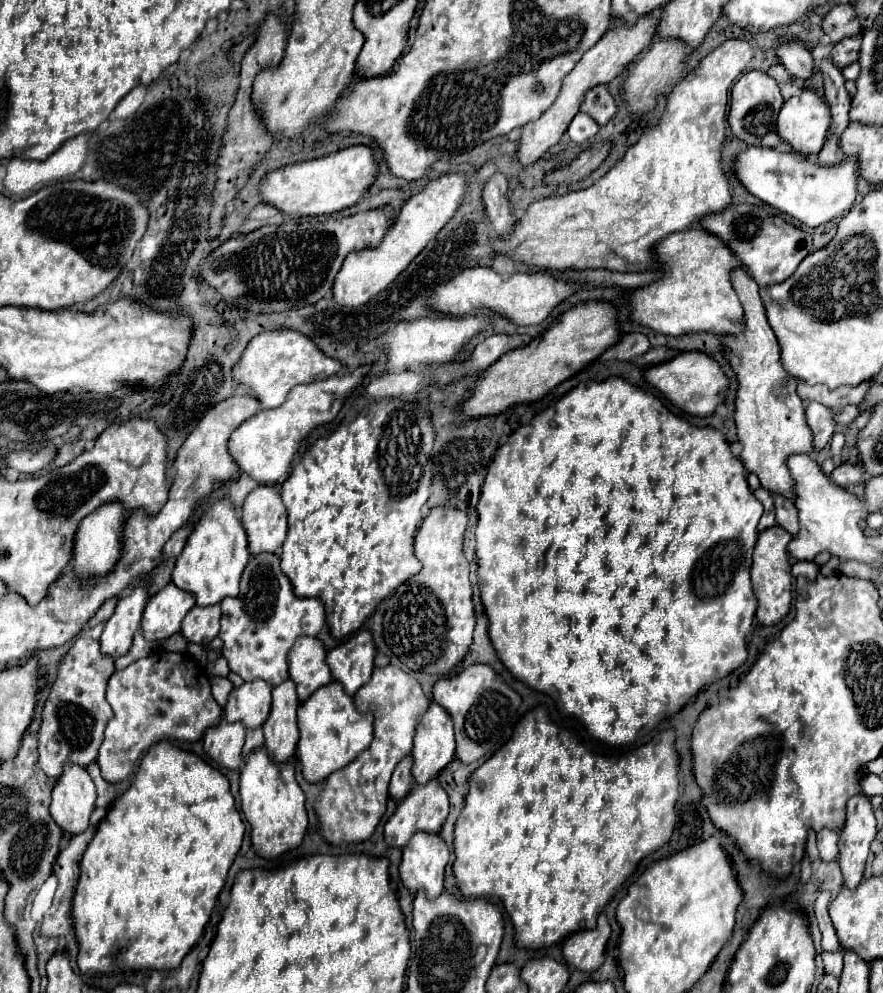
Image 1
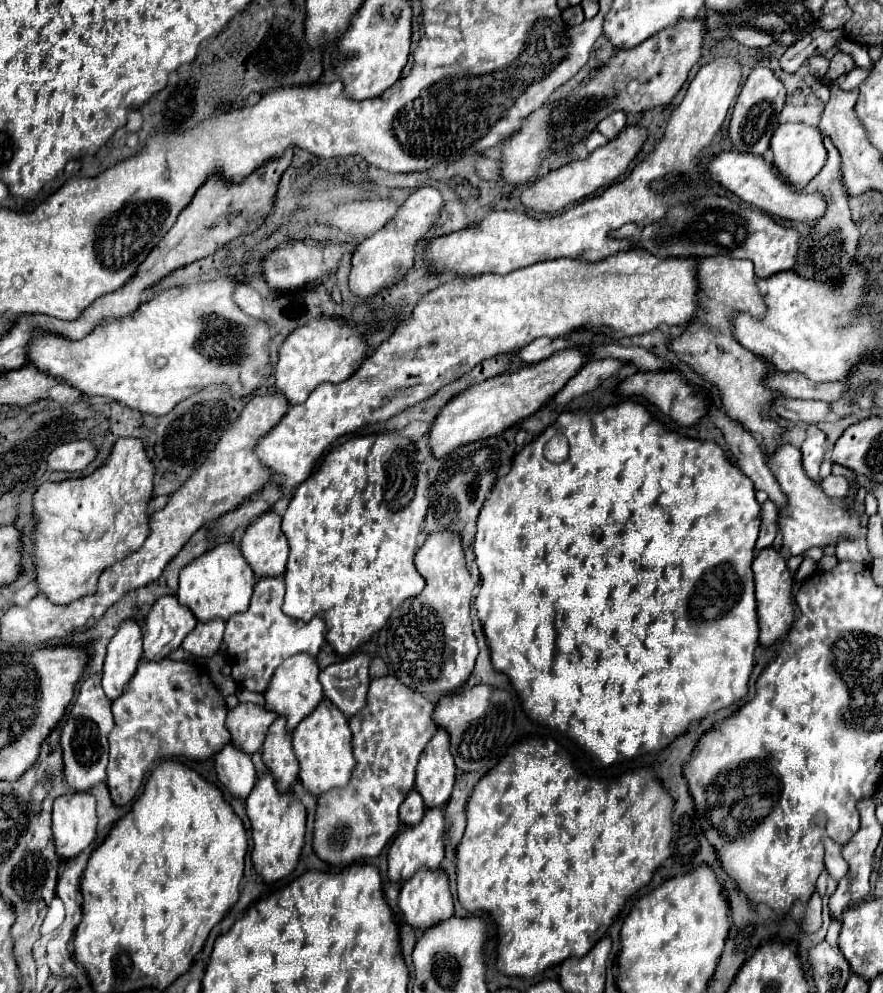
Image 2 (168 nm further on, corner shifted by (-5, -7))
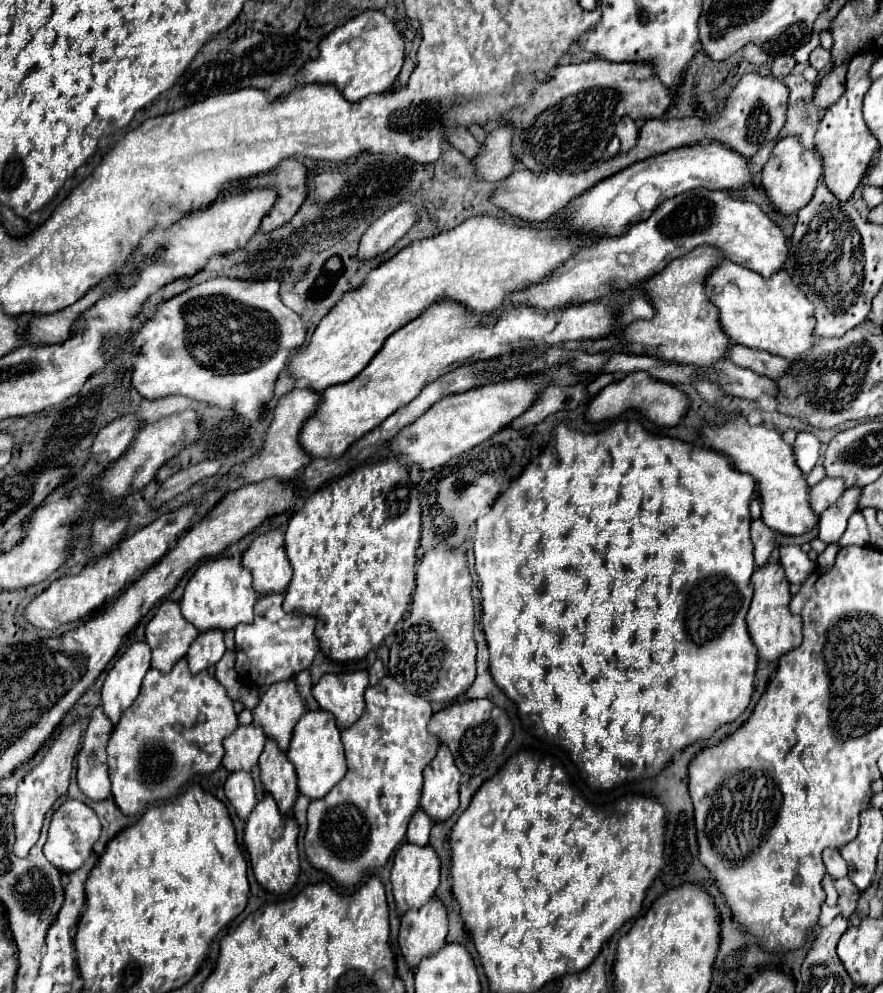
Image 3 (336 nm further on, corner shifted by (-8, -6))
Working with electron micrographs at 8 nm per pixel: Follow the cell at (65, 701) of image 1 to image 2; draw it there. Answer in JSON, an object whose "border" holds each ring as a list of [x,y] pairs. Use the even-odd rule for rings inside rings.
{"border":[[[91,675],[81,683],[79,697],[71,709],[69,721],[61,733],[61,747],[63,747],[63,761],[65,761],[65,779],[75,791],[89,791],[97,783],[105,781],[107,769],[107,735],[113,729],[113,715],[111,715],[111,701],[105,697],[101,689],[101,675]]]}

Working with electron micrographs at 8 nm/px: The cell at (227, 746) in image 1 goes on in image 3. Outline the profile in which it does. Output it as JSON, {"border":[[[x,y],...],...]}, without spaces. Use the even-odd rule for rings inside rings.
{"border":[[[236,770],[236,772],[228,774],[226,784],[224,784],[224,794],[230,800],[230,804],[234,806],[236,814],[242,820],[246,820],[256,804],[256,788],[254,788],[252,772]]]}

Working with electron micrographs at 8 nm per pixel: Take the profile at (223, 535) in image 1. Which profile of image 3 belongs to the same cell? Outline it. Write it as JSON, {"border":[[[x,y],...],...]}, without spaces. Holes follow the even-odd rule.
{"border":[[[214,558],[200,564],[192,574],[184,588],[180,608],[182,616],[186,616],[186,620],[198,628],[198,632],[212,628],[230,630],[242,622],[252,622],[252,608],[256,600],[258,592],[252,586],[252,572],[240,562],[240,558]]]}

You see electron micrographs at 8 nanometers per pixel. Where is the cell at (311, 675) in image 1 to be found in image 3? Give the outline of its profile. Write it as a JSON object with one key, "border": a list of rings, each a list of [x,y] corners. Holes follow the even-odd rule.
{"border":[[[294,678],[274,682],[252,710],[254,724],[264,728],[268,738],[274,738],[282,750],[288,750],[296,722],[308,712],[308,702],[302,698]]]}

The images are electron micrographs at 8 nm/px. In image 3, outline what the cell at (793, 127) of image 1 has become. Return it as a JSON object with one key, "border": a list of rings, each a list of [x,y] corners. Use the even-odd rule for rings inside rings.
{"border":[[[786,136],[776,142],[770,152],[766,166],[762,168],[762,188],[766,190],[772,206],[784,214],[798,212],[806,202],[810,202],[810,194],[814,194],[814,186],[822,176],[822,158],[816,150],[806,150],[798,136]]]}

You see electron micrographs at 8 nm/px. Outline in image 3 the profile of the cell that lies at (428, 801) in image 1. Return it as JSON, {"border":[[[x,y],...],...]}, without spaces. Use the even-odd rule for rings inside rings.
{"border":[[[410,842],[402,844],[394,854],[394,868],[390,880],[392,880],[392,894],[396,898],[396,906],[400,914],[404,914],[410,908],[418,908],[426,904],[430,896],[434,896],[440,880],[440,858],[436,850],[430,844],[426,846],[416,846]]]}

